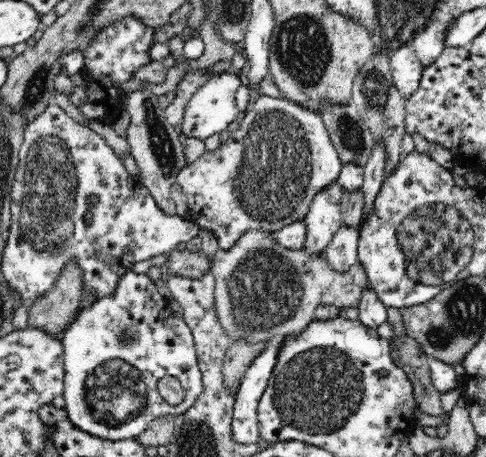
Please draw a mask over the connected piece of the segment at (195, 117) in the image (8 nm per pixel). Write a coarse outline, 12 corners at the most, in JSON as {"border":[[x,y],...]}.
{"border":[[216,73],[191,96],[178,128],[204,141],[239,117],[244,77]]}

